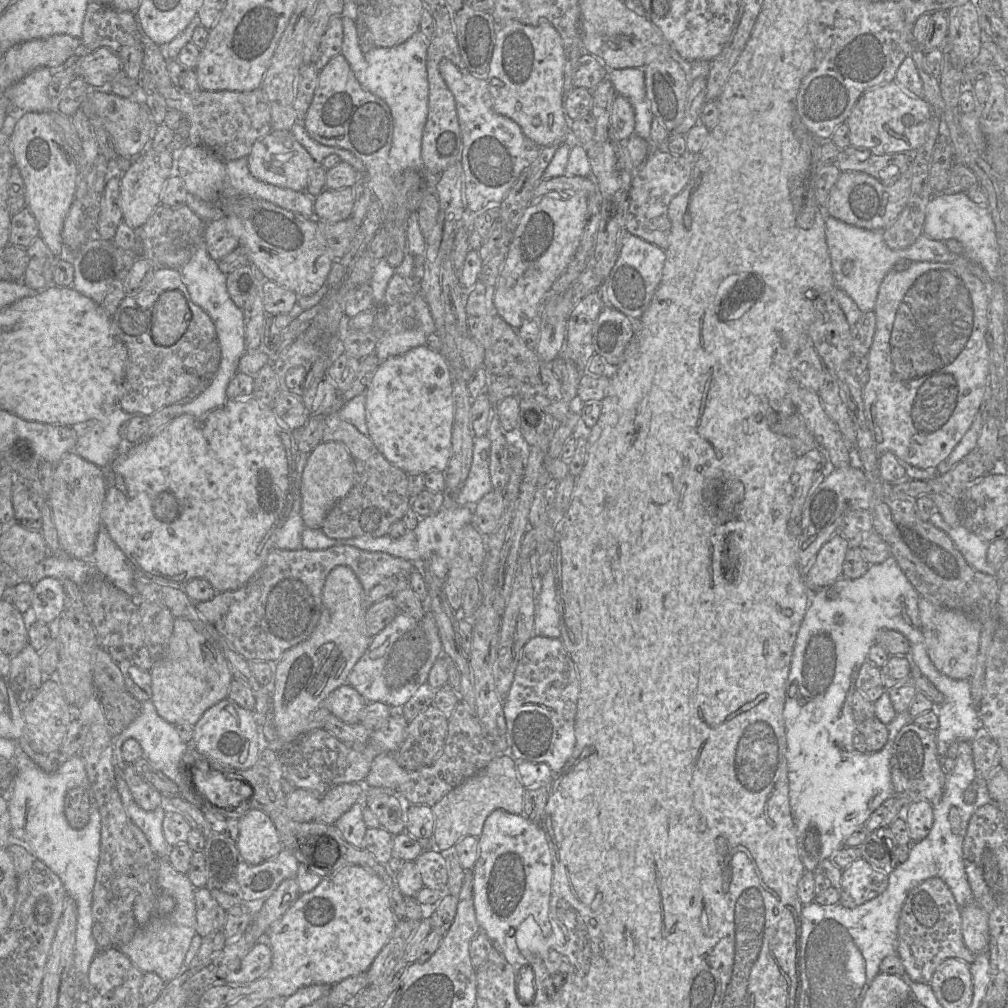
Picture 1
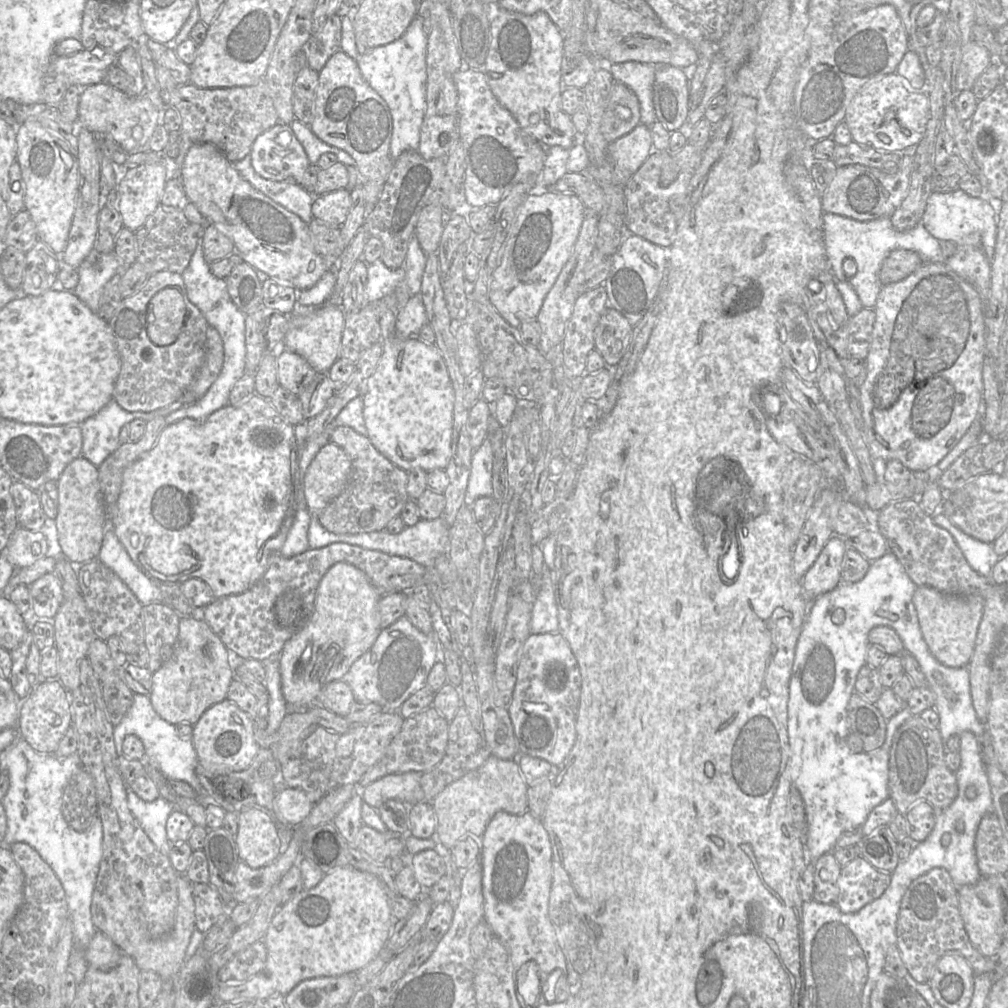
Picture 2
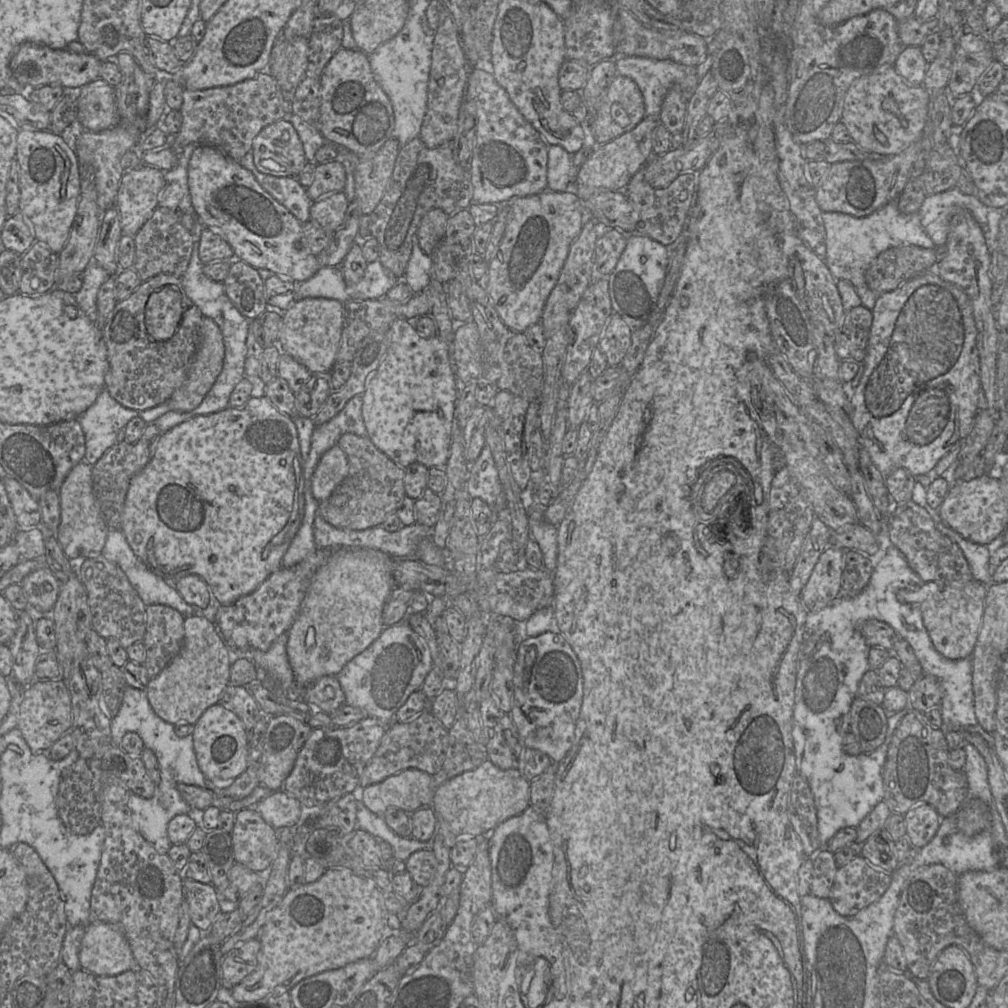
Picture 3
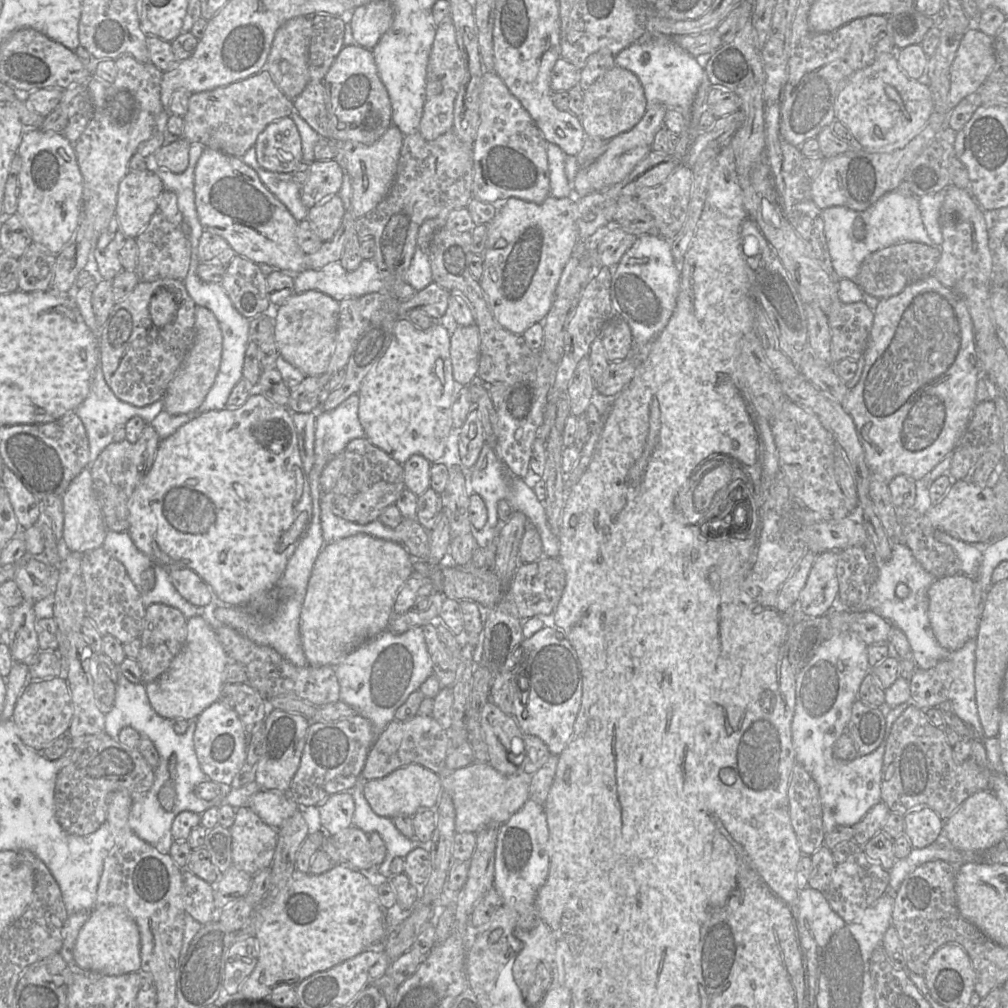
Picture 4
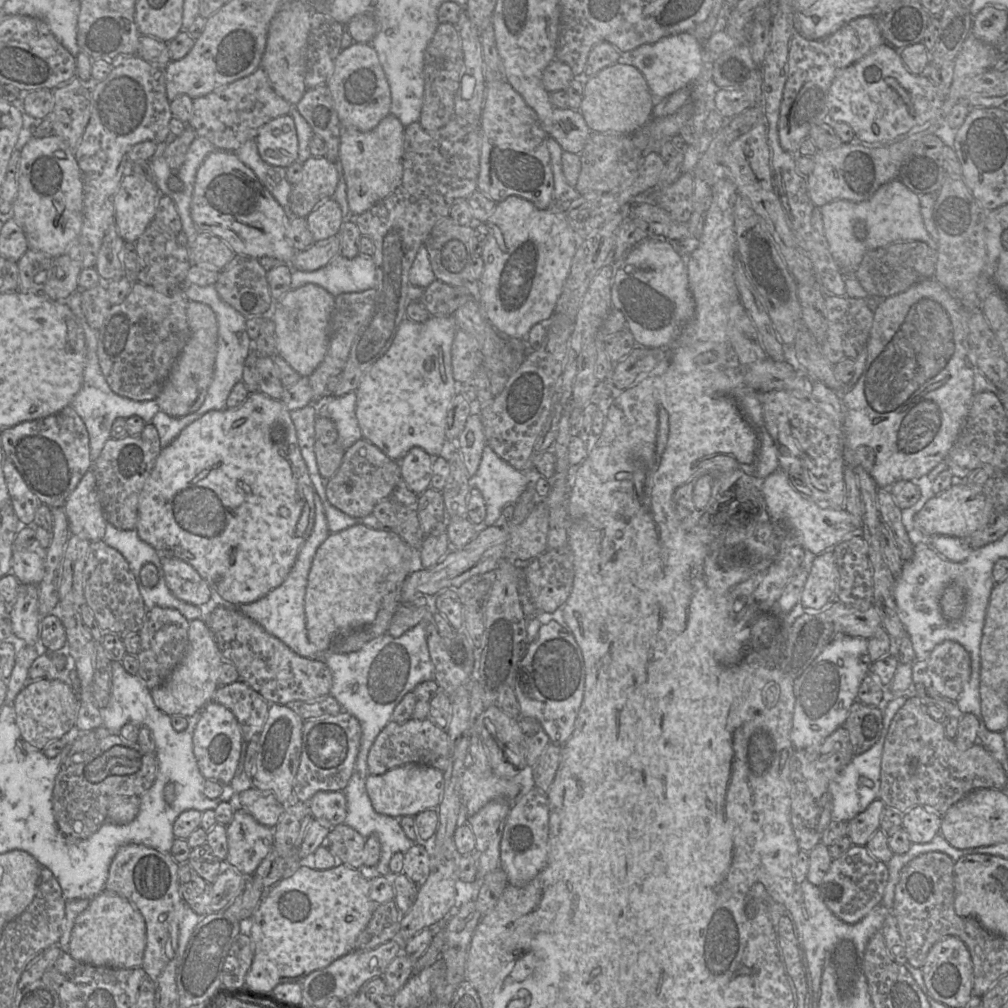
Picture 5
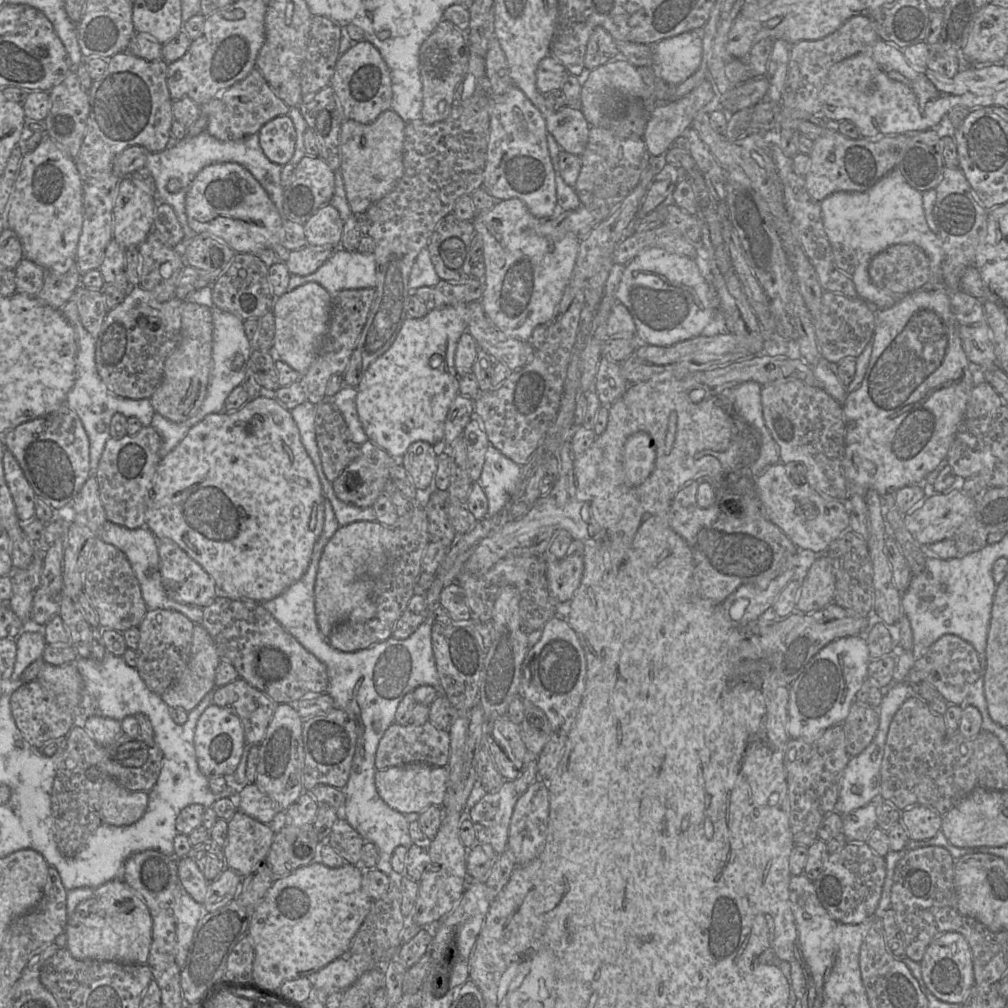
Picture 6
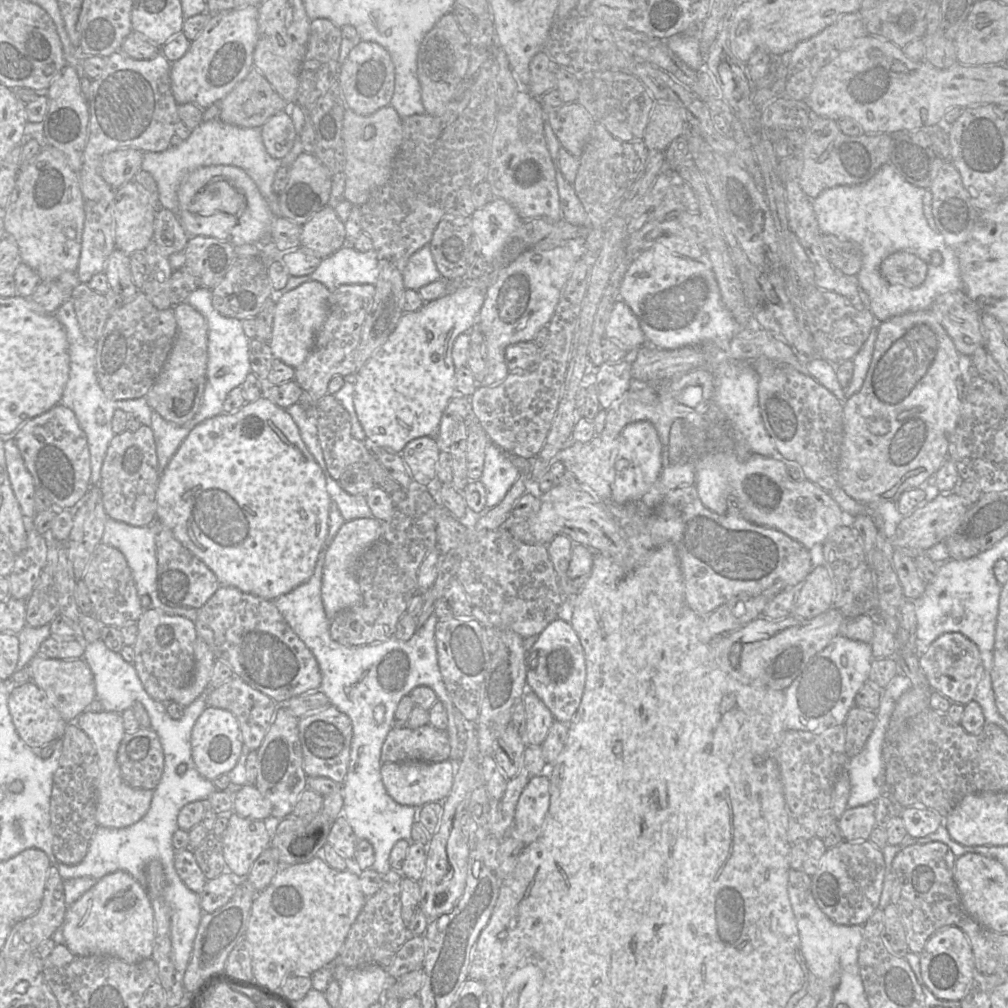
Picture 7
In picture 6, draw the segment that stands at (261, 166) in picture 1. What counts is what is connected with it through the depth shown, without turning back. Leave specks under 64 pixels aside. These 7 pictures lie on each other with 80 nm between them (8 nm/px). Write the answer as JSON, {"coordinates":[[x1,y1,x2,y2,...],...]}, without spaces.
{"coordinates":[[288,114,273,118,258,134,260,146,271,162,281,166,290,162,296,146,296,130]]}

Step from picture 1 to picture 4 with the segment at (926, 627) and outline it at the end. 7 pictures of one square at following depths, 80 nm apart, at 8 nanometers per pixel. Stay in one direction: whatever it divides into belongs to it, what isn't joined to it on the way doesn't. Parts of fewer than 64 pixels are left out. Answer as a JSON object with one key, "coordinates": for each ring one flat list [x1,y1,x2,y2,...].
{"coordinates":[[963,573,935,580,928,590,928,618,939,645,949,651,960,649,968,640,977,637,984,605,984,593,974,578]]}

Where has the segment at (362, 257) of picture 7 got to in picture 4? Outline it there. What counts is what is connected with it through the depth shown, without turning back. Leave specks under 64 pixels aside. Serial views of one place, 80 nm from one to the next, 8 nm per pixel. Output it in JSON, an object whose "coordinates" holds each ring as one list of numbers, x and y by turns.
{"coordinates":[[363,259,357,270,349,272,340,261,328,263,319,269,305,269,294,278,295,293,318,290,340,302,379,292,383,282,373,259]]}

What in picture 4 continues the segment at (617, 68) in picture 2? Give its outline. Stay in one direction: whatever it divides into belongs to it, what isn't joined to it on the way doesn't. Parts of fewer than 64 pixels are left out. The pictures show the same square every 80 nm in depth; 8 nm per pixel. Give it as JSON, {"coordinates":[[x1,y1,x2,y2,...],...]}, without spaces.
{"coordinates":[[656,36,640,40,615,56,615,63,633,72,640,80,647,104,663,104,666,109,675,109,689,121,691,139,688,149,697,135,693,123,692,107,698,88,705,78,705,63,681,48,670,36]]}

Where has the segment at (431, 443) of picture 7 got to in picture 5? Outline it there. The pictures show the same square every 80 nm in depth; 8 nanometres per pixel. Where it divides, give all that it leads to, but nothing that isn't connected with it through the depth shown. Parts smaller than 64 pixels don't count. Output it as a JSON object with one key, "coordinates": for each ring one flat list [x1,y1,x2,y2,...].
{"coordinates":[[415,446,399,461,401,478,417,495,430,487,434,458,421,447]]}

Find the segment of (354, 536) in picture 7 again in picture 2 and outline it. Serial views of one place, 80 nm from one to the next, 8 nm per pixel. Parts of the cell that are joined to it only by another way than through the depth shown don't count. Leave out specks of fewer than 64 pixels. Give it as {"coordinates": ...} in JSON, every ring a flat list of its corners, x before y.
{"coordinates":[[338,562,331,566,321,579,316,590,314,612,305,627,290,640,280,652,281,689,289,705,318,704,322,689,330,682,343,679,351,665,366,653,381,632,378,603,381,596,366,574,357,567]]}

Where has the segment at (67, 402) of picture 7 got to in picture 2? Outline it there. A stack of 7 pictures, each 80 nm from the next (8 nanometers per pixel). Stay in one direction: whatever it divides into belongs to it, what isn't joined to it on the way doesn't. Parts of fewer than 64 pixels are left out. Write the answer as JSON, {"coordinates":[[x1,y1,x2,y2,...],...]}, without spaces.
{"coordinates":[[186,390,184,394,175,402,167,407,157,409,152,412,129,412,124,410,118,403,111,399,101,410,95,415,86,419,81,423,82,431,82,453,81,456,89,460,97,468,103,463,103,461,111,455,121,444,119,434,124,425,129,425,134,419,140,418,145,422,148,422,155,417,171,414,172,412,181,409,184,406,190,406,195,401,194,393,191,390]]}

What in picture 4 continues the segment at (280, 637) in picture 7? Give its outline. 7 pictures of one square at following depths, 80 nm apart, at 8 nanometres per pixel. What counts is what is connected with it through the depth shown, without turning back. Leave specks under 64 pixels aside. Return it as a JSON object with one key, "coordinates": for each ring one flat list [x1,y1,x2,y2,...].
{"coordinates":[[223,625,215,631,229,661,237,662,245,668,247,683,257,690,263,699,294,695,317,707,340,700,340,685,334,667,297,667,272,647,258,645,229,626]]}

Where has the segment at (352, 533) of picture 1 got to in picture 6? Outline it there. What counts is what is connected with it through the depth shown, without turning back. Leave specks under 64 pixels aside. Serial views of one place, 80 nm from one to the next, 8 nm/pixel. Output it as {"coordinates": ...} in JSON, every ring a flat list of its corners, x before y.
{"coordinates":[[365,441,359,446,359,454,332,482,335,495,343,502,357,507,371,507,384,493,390,479,390,469,398,459,385,450]]}

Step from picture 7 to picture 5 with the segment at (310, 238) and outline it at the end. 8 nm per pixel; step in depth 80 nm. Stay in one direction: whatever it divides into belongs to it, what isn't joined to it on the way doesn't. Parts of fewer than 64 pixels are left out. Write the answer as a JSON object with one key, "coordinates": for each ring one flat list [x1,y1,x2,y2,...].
{"coordinates":[[326,199,307,217,308,227,315,242,325,240,339,234,345,218,335,199]]}

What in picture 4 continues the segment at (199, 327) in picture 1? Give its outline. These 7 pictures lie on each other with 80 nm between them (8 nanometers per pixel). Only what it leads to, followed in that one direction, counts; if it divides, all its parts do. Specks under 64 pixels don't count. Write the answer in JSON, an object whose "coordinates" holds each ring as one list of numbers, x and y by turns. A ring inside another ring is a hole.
{"coordinates":[[170,278,138,282,128,296,115,303,100,333,100,364,107,385,119,400,145,407,163,398,193,345,195,309,196,304,187,293,183,281],[160,288,174,294,178,310,171,323,157,328,151,320,149,304]]}

